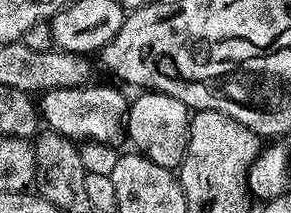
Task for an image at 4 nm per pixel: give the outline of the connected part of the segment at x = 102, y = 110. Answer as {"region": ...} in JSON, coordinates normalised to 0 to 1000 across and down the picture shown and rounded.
{"region":[[[285,394],[261,408],[206,408],[189,423],[165,423],[148,437],[137,460],[141,568],[155,577],[175,615],[213,629],[244,657],[296,648],[282,657],[309,676],[402,671],[402,648],[409,643],[416,653],[426,629],[426,559],[440,531],[440,460],[430,460],[430,451],[402,423],[402,413],[409,418],[402,399],[392,404],[306,404],[306,394]]]}

